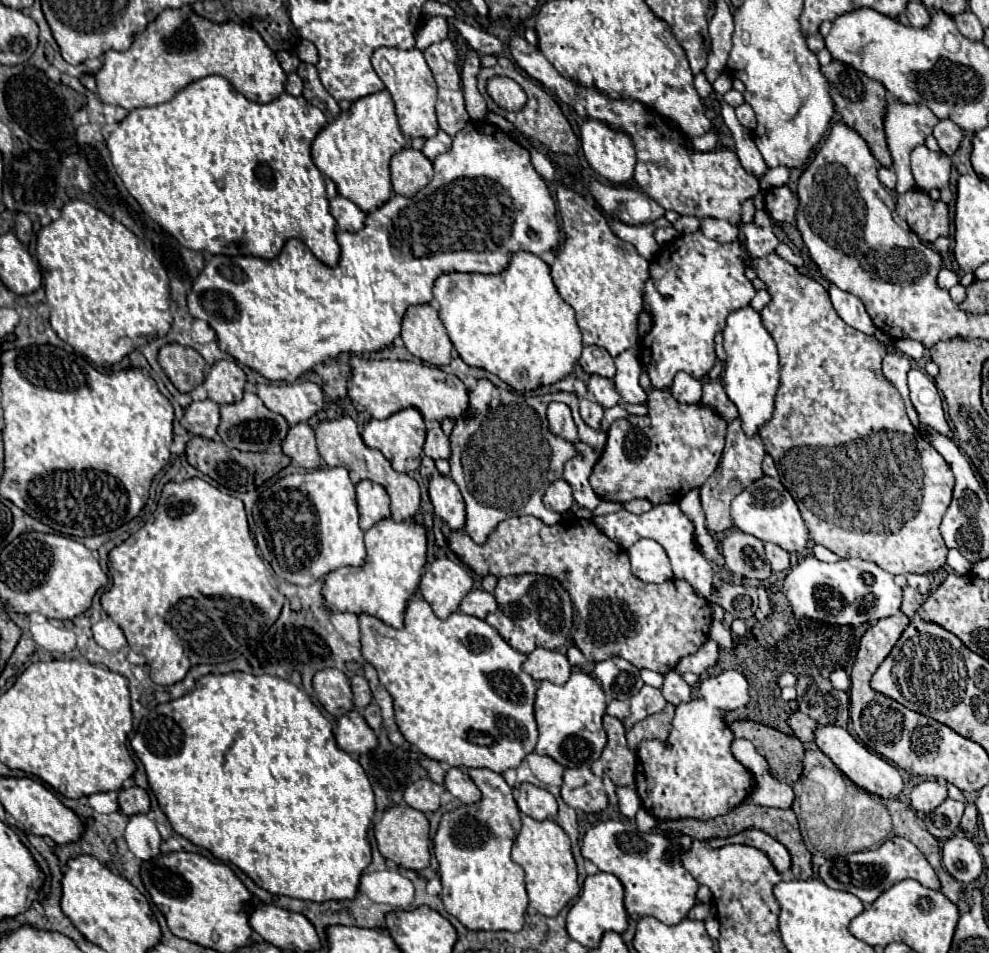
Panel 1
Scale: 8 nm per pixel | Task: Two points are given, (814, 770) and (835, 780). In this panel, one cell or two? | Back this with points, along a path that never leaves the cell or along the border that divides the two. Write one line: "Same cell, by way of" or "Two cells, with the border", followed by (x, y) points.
Same cell, by way of (825, 780)

